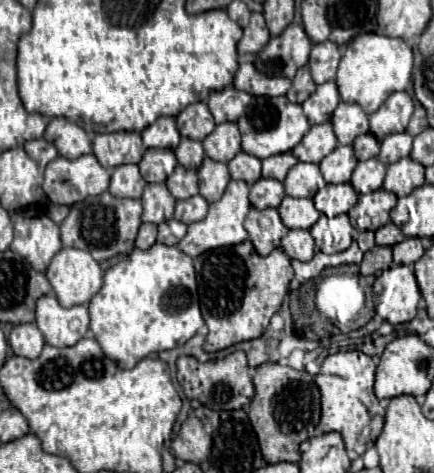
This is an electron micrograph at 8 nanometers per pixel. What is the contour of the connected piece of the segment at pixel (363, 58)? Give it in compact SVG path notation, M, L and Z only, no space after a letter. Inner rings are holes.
M360 34L342 56L338 66L336 84L342 100L356 102L366 114L374 114L392 92L407 91L412 85L412 48L402 38L380 34Z

